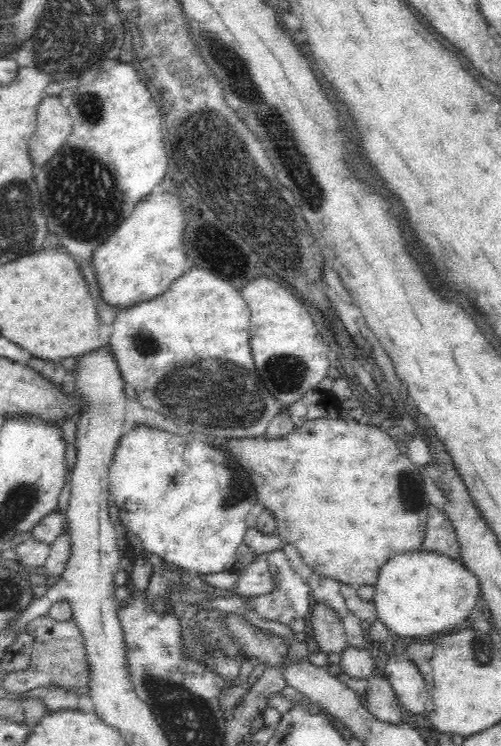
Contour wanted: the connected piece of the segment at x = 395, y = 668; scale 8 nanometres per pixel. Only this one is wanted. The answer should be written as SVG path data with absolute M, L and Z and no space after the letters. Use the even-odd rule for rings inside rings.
M402 655L386 658L385 671L389 676L398 704L414 714L423 714L428 691L418 667Z

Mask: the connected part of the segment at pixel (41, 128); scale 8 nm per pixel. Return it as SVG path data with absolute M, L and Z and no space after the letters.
M44 94L36 104L36 130L29 140L34 164L46 164L66 142L72 132L73 118L59 95Z

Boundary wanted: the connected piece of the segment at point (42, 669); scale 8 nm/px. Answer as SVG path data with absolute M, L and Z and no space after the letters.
M48 615L38 616L25 628L32 635L32 653L30 664L20 672L5 674L2 682L4 691L10 694L22 694L38 687L58 686L76 697L89 694L92 690L93 670L87 657L85 638L73 618L55 621Z

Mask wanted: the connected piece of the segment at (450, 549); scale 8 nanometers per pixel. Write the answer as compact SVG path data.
M433 504L428 505L426 532L421 548L454 558L459 556L456 533L451 522L442 509Z

